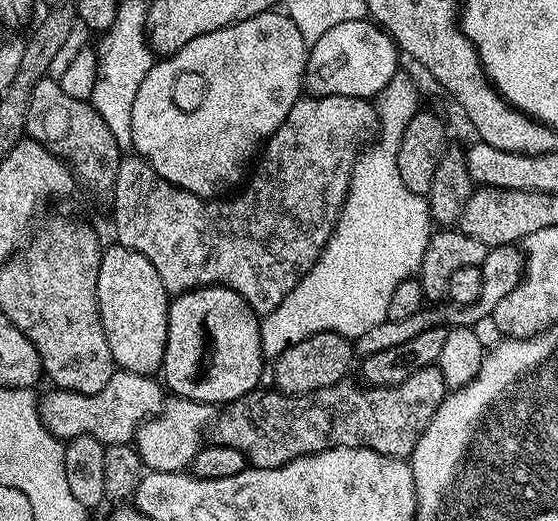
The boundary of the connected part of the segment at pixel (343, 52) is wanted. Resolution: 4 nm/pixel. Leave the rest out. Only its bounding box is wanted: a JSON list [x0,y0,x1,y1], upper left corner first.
[303,22,401,101]

